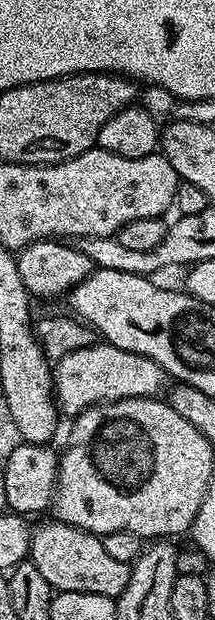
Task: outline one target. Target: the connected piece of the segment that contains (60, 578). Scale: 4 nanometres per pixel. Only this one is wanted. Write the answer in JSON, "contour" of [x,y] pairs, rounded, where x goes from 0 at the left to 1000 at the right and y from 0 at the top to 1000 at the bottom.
{"contour":[[[228,839],[153,850],[140,865],[130,905],[223,935],[256,955],[428,955],[447,961],[502,961],[535,968],[577,955],[605,934],[605,913],[521,903],[484,885],[470,866],[353,852],[312,842]]]}

